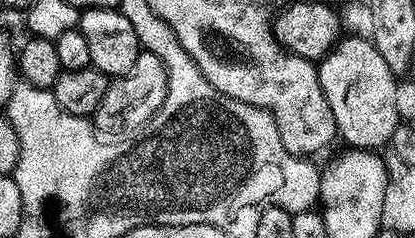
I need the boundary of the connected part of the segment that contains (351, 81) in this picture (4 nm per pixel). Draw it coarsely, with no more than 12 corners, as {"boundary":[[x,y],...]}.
{"boundary":[[339,38],[317,64],[338,135],[389,144],[398,83],[369,38]]}

